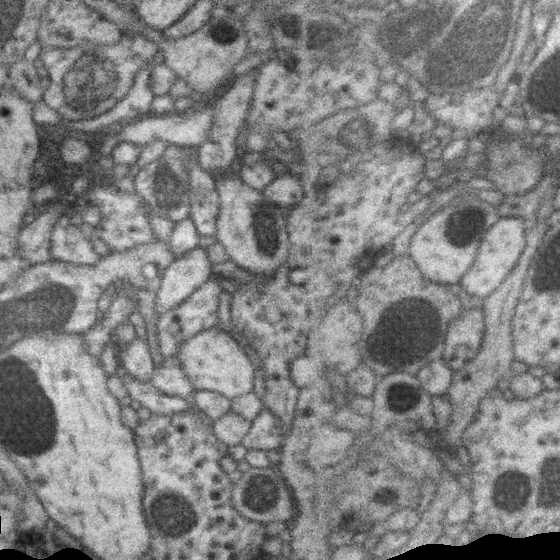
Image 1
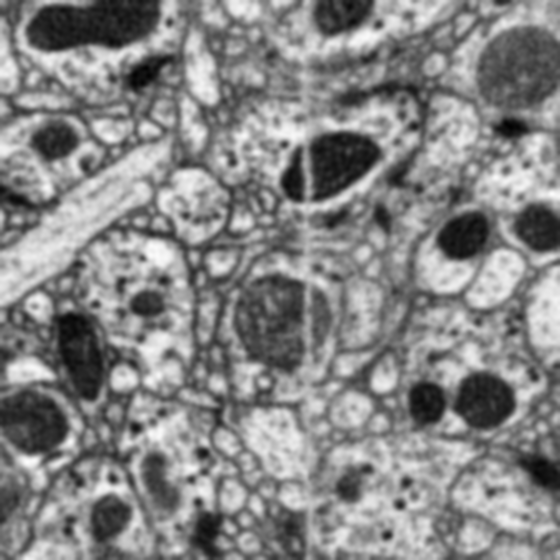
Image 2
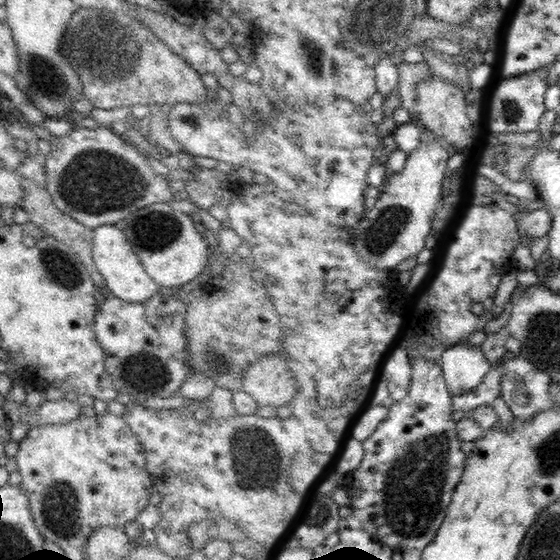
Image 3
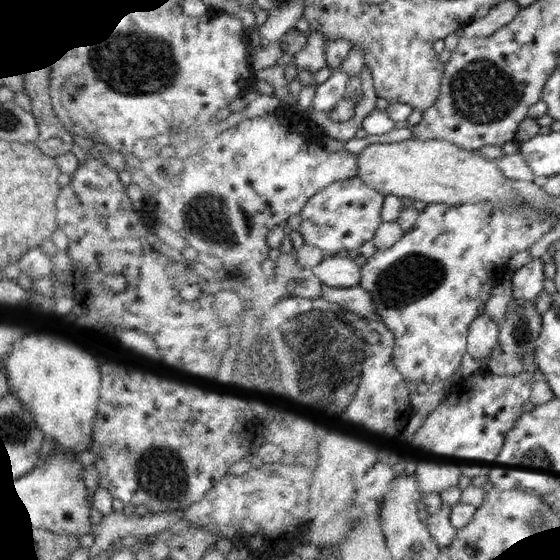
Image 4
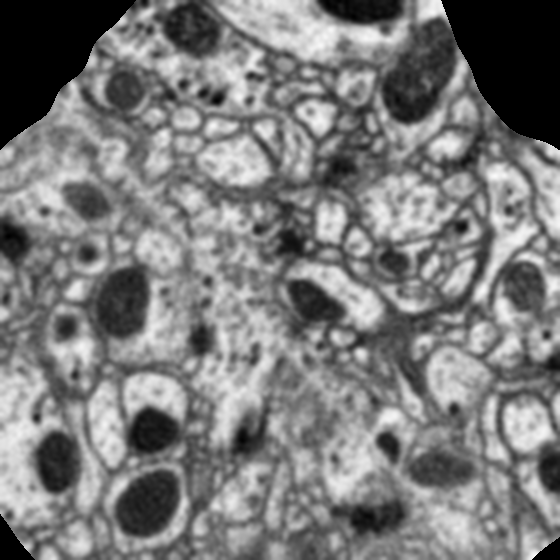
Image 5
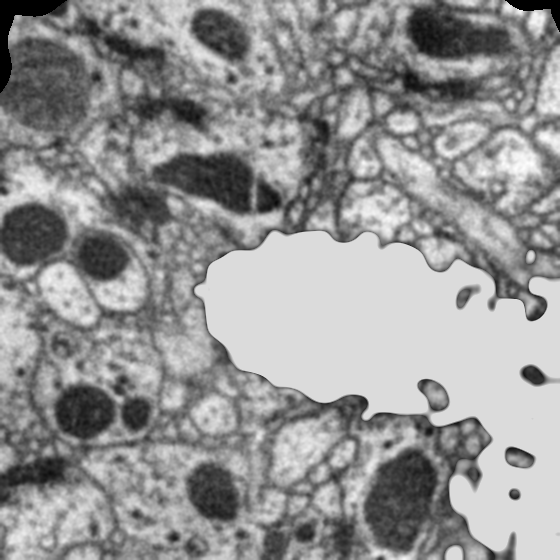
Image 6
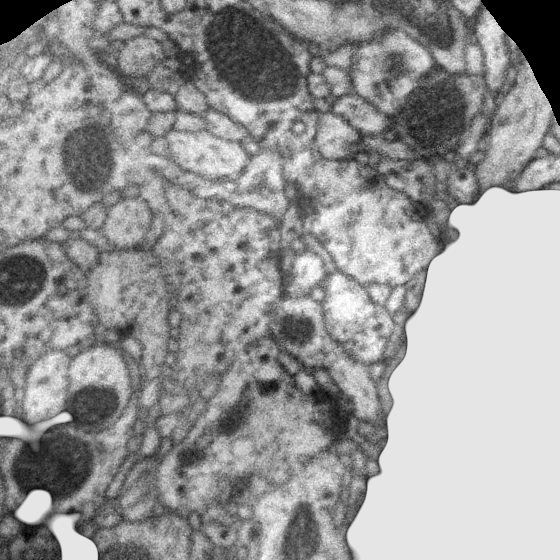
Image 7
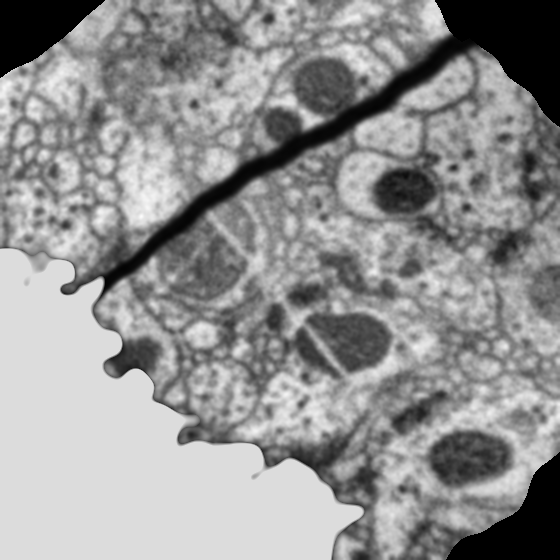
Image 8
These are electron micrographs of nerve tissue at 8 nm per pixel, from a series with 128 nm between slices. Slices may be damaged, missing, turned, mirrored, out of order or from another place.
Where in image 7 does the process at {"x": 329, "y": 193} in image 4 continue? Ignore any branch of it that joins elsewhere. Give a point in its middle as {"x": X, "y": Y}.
{"x": 364, "y": 327}

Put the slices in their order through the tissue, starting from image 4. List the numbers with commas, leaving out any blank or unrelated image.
4, 8, 2, 6, 7, 3, 5, 1

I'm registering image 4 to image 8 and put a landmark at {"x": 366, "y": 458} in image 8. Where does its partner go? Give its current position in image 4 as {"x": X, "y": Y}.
{"x": 237, "y": 99}

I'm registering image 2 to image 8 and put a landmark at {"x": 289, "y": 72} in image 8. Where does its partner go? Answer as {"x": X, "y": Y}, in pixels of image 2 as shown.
{"x": 467, "y": 439}

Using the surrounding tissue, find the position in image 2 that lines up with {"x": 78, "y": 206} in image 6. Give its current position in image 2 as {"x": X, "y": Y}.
{"x": 484, "y": 191}

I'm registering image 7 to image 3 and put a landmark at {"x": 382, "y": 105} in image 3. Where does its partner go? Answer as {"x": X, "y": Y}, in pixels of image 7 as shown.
{"x": 341, "y": 439}

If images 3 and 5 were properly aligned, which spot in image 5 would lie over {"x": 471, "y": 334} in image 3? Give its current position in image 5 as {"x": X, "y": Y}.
{"x": 348, "y": 136}

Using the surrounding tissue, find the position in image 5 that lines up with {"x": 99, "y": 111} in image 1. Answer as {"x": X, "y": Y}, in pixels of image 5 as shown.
{"x": 501, "y": 278}

